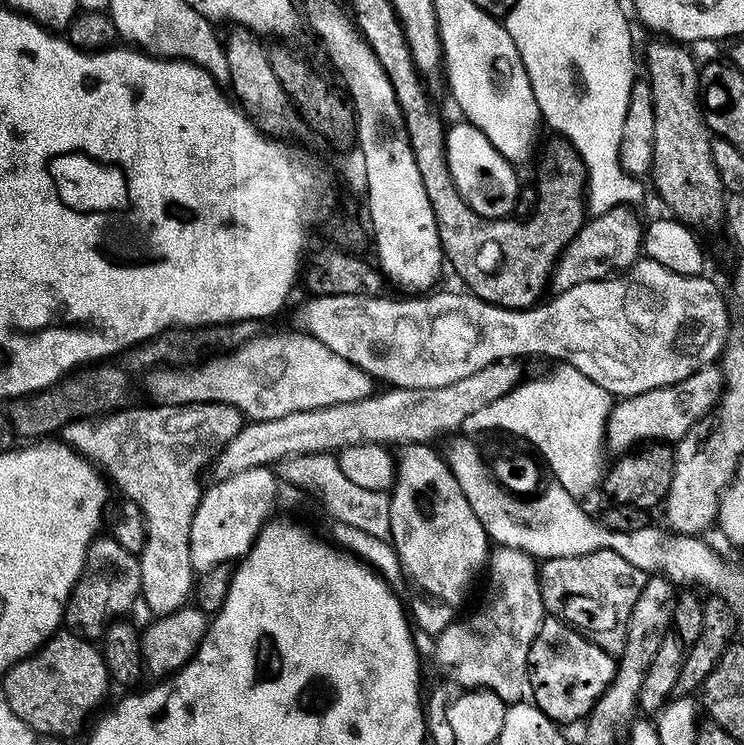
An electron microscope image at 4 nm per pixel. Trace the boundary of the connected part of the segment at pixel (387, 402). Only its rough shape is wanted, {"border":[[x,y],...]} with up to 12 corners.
{"border":[[499,360],[450,386],[389,387],[245,423],[211,479],[353,444],[432,442],[515,390]]}

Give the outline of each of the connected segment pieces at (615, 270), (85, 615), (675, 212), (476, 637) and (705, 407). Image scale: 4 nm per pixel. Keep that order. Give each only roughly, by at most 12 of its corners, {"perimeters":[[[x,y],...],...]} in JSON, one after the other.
{"perimeters":[[[631,207],[593,215],[556,260],[551,291],[606,280],[641,259]],[[104,534],[72,588],[63,623],[100,638],[140,599],[137,553]],[[683,43],[645,50],[650,180],[671,215],[720,228],[726,191]],[[496,546],[484,601],[435,637],[453,685],[525,699],[538,564]],[[724,375],[617,399],[604,427],[616,454],[680,440],[720,401]]]}

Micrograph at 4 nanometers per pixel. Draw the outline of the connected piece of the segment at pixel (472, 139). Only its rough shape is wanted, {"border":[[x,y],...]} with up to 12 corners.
{"border":[[473,124],[447,129],[460,196],[480,216],[516,204],[517,169]]}

